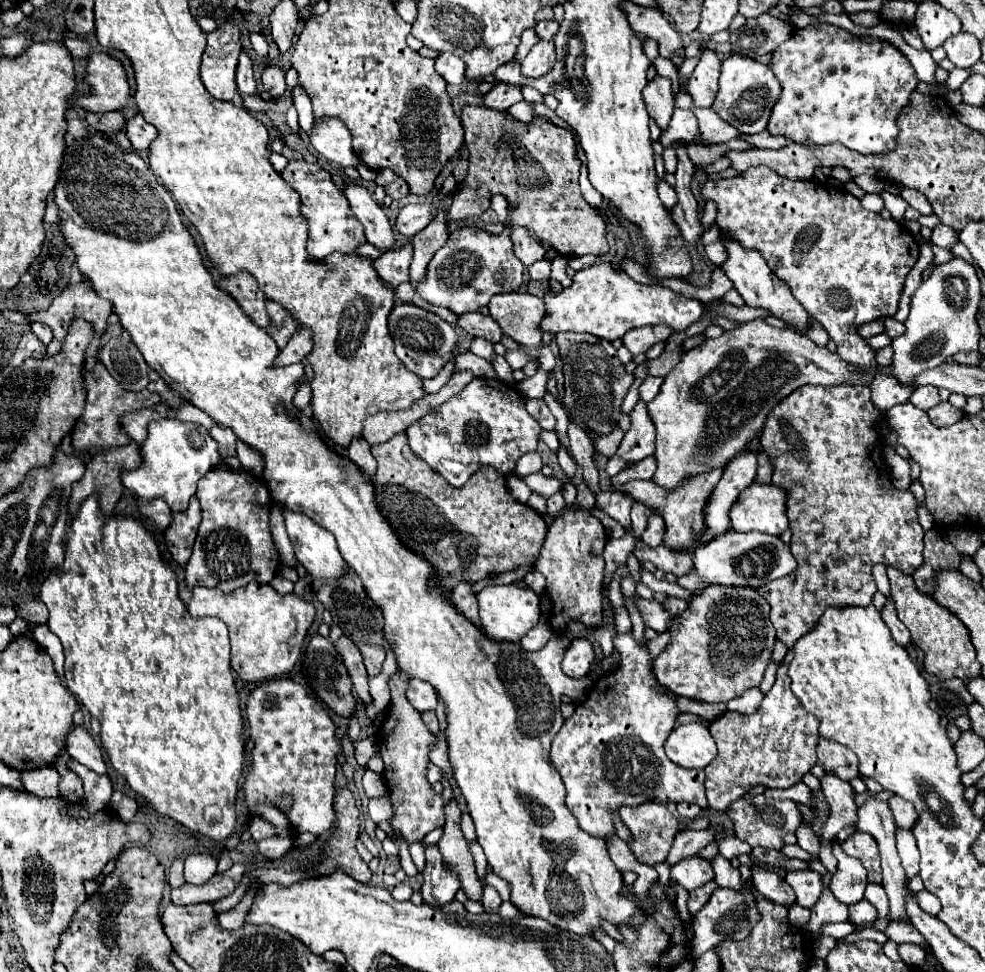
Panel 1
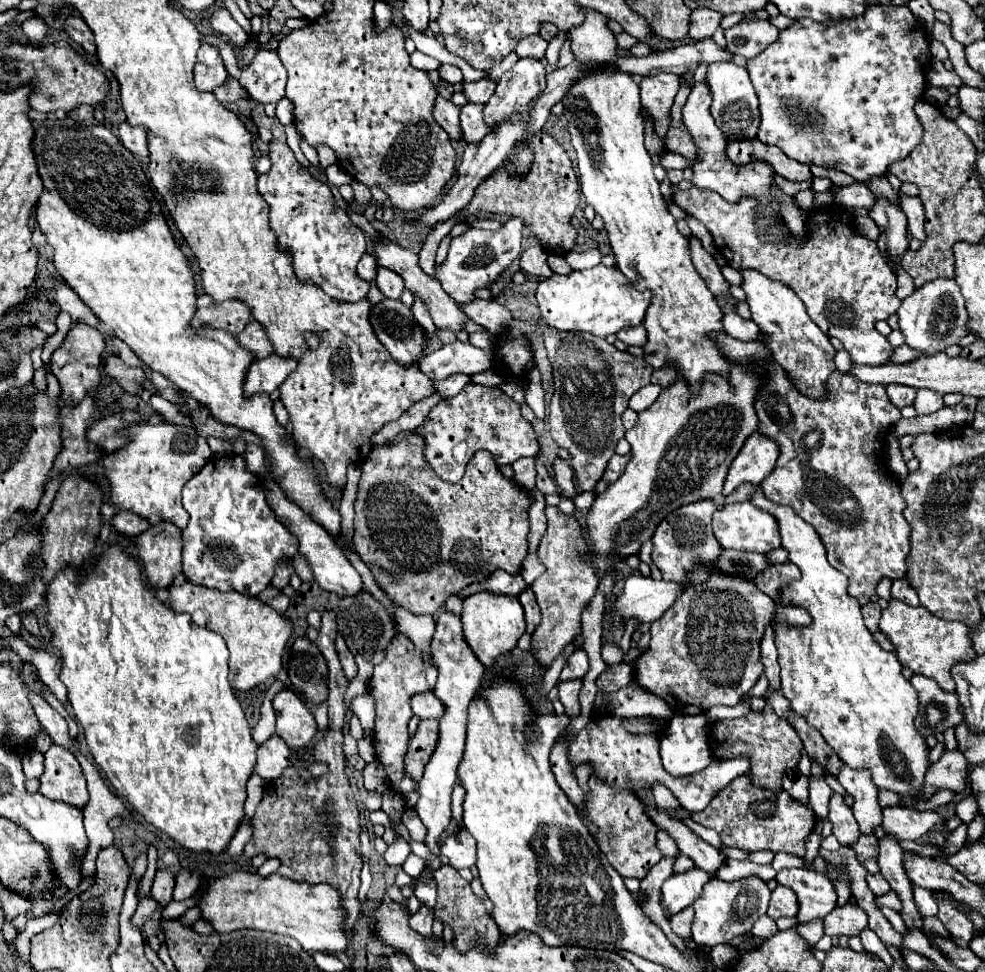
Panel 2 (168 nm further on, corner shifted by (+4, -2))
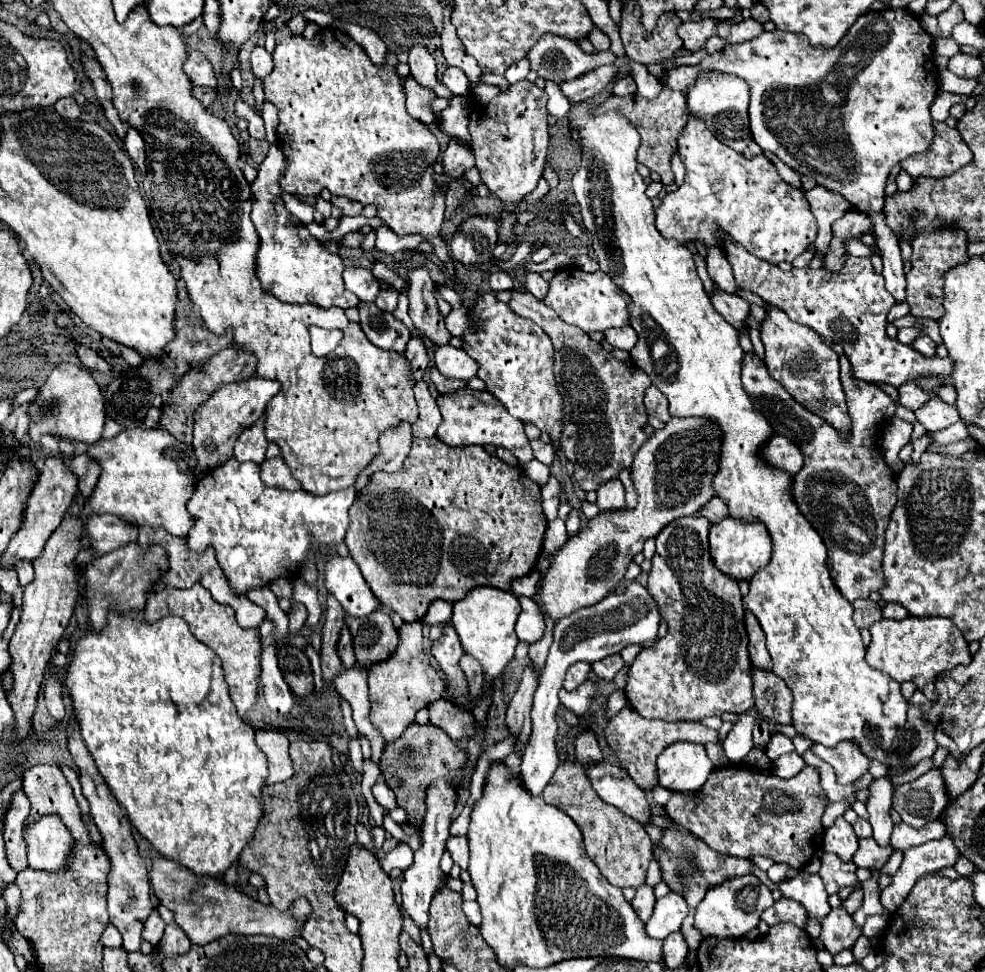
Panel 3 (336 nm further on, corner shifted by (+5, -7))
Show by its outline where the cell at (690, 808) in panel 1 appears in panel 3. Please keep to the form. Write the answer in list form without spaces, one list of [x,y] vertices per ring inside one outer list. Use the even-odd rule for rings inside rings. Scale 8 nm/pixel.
[[[622,709],[618,715],[614,715],[608,721],[606,727],[606,741],[610,743],[610,747],[616,751],[616,755],[620,757],[622,765],[626,767],[628,775],[636,781],[638,787],[642,787],[644,791],[654,791],[658,787],[656,781],[656,757],[670,745],[676,741],[692,741],[692,743],[718,743],[718,731],[716,729],[708,729],[700,723],[688,723],[688,721],[680,721],[680,723],[668,723],[662,719],[646,719],[640,717],[634,709]]]

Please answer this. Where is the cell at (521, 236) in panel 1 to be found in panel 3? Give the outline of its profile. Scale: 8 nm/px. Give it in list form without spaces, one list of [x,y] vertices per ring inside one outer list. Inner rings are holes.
[[[528,273],[528,275],[526,275],[526,289],[528,289],[534,297],[542,299],[542,297],[546,295],[546,291],[548,291],[548,281],[544,281],[540,273]]]

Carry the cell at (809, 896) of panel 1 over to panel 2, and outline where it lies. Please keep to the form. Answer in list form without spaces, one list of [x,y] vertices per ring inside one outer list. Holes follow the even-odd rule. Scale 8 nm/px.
[[[787,868],[781,870],[775,880],[797,894],[799,924],[811,920],[823,920],[837,906],[837,892],[827,874],[819,874],[815,870],[805,868]]]

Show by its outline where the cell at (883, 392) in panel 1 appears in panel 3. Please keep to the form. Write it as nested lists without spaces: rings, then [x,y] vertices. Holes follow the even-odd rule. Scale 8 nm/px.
[[[908,381],[906,385],[900,385],[898,387],[898,401],[900,405],[916,411],[918,407],[922,407],[932,395],[922,391],[922,389],[916,389],[916,385],[912,385],[912,381]]]

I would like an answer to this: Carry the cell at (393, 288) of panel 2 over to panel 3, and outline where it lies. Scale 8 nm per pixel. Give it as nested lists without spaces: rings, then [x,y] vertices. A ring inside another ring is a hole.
[[[388,287],[388,289],[382,289],[376,297],[376,305],[382,309],[382,311],[394,311],[396,309],[396,301],[398,301],[398,291],[396,287]]]

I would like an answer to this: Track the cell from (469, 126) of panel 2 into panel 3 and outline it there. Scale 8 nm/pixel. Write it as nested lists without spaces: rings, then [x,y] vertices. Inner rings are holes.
[[[452,137],[446,153],[444,153],[444,171],[452,177],[462,177],[462,173],[474,167],[474,153],[466,141]]]

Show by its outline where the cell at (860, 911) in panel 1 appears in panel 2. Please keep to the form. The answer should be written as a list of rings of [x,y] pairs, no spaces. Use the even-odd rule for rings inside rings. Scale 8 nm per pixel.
[[[847,902],[837,906],[829,916],[823,920],[825,934],[829,936],[859,936],[863,928],[867,928],[867,916],[857,908],[857,904]]]

